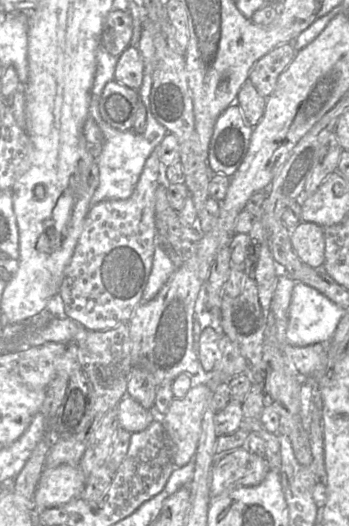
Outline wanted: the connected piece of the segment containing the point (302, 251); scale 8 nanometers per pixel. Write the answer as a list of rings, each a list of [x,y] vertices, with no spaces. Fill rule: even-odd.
[[[302,221],[290,231],[292,247],[300,260],[311,267],[322,267],[325,260],[324,227]]]

